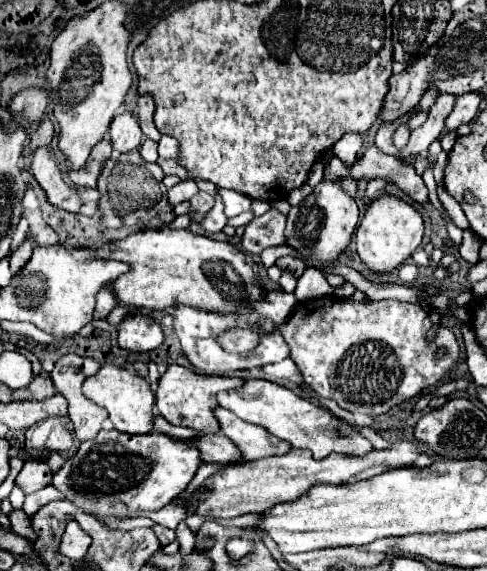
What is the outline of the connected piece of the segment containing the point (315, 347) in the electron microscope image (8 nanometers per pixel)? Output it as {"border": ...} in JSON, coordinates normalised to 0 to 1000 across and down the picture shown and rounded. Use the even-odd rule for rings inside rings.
{"border":[[[667,518],[651,525],[614,529],[598,557],[573,571],[585,599],[598,609],[598,627],[622,655],[626,669],[663,697],[688,701],[704,718],[725,725],[741,722],[762,732],[795,725],[803,715],[828,708],[832,701],[856,694],[860,687],[897,676],[897,669],[934,644],[947,627],[943,599],[934,585],[901,567],[893,592],[881,599],[877,581],[889,564],[877,543],[852,529],[819,529],[819,525],[782,525],[782,529],[725,529],[700,525],[688,518]],[[914,606],[918,623],[897,630],[893,613]]]}

